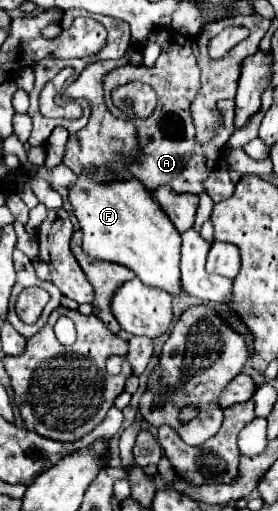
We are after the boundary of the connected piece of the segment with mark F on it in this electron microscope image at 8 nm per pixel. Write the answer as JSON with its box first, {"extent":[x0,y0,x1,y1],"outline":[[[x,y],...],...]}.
{"extent":[68,172,180,294],"outline":[[[82,172],[76,176],[76,182],[68,186],[68,202],[72,204],[72,212],[80,222],[82,230],[82,250],[98,260],[118,262],[130,268],[144,284],[166,290],[168,294],[180,292],[180,234],[176,232],[170,218],[160,208],[158,200],[140,180],[112,180],[112,182],[96,182],[90,172]]]}

